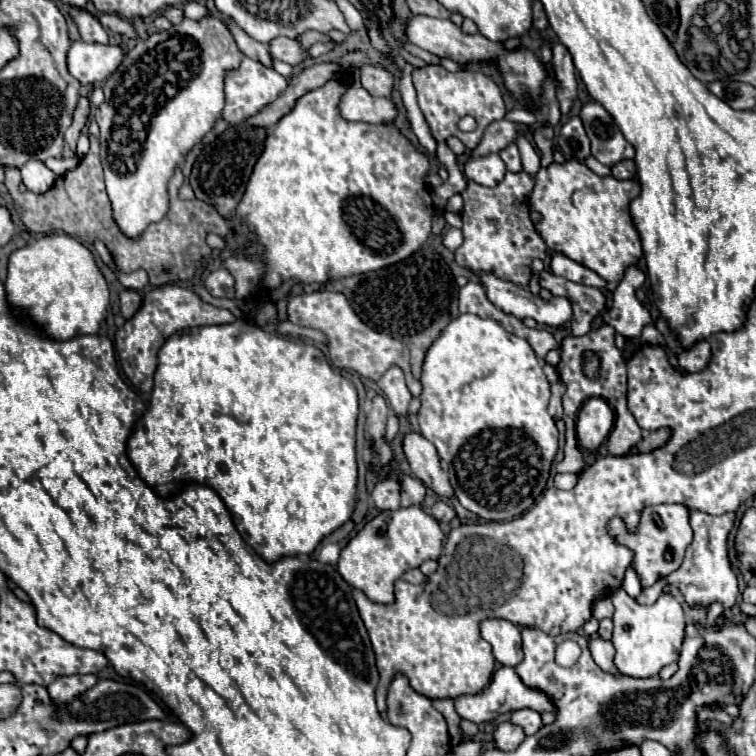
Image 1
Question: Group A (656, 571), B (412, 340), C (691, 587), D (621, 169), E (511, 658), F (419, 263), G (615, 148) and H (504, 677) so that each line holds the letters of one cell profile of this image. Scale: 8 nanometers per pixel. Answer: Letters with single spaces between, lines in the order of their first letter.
A
B F
C
D
E
G
H

